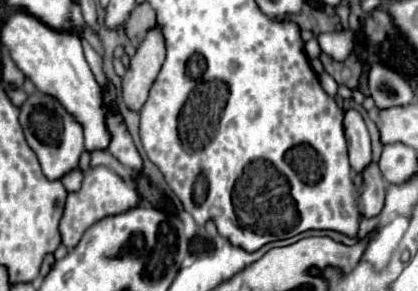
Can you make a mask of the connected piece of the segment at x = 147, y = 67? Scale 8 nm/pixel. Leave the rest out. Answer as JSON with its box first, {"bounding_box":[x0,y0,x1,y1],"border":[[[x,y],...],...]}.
{"bounding_box":[121,28,165,112],"border":[[[153,28],[145,36],[145,42],[141,42],[141,46],[137,48],[127,68],[127,74],[123,76],[121,98],[129,110],[139,112],[143,108],[149,90],[163,66],[163,60],[165,60],[165,42],[161,38],[161,32]]]}

